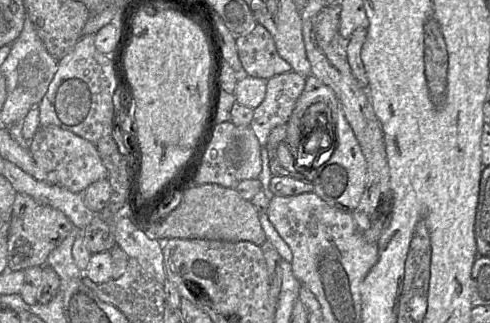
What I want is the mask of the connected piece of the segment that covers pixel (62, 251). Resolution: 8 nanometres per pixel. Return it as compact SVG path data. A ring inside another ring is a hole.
M73 225L69 235L49 254L46 264L54 269L61 281L82 278L83 272L72 257L72 246L80 235L80 229Z

